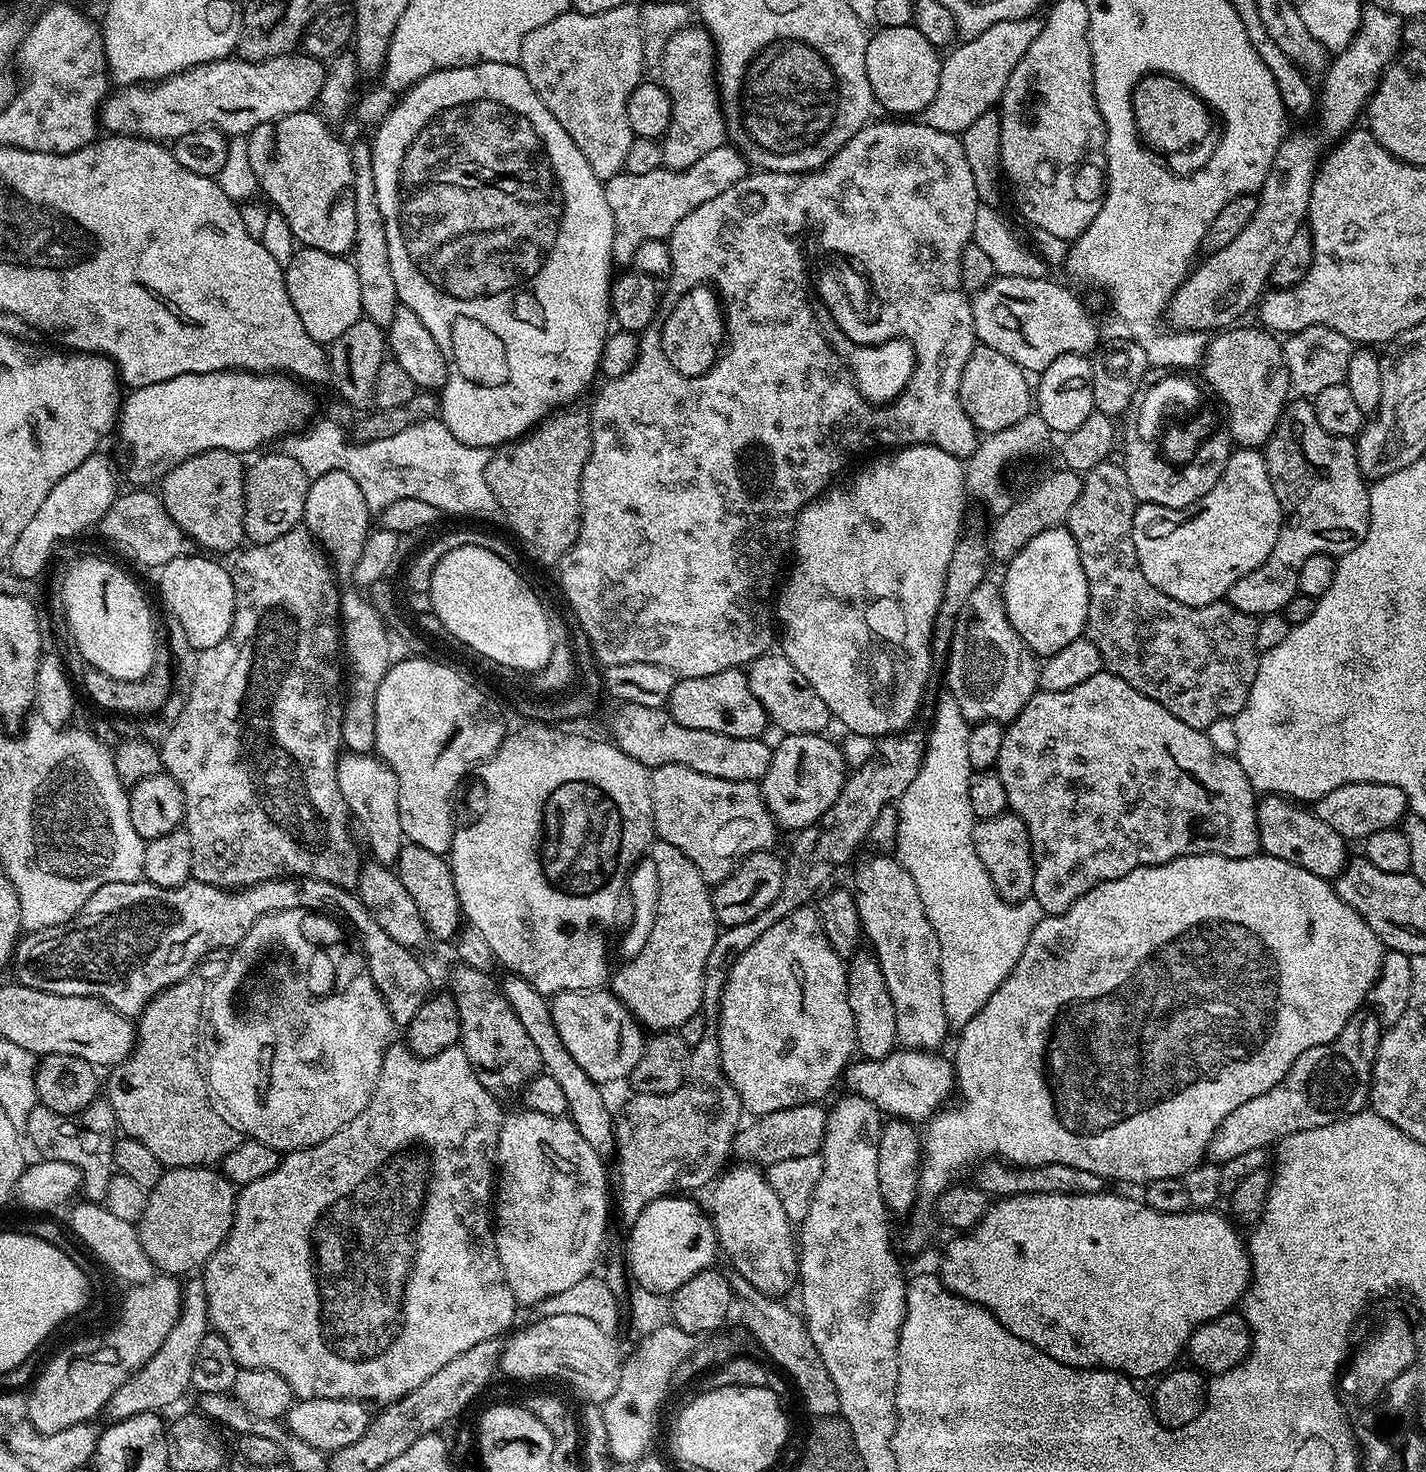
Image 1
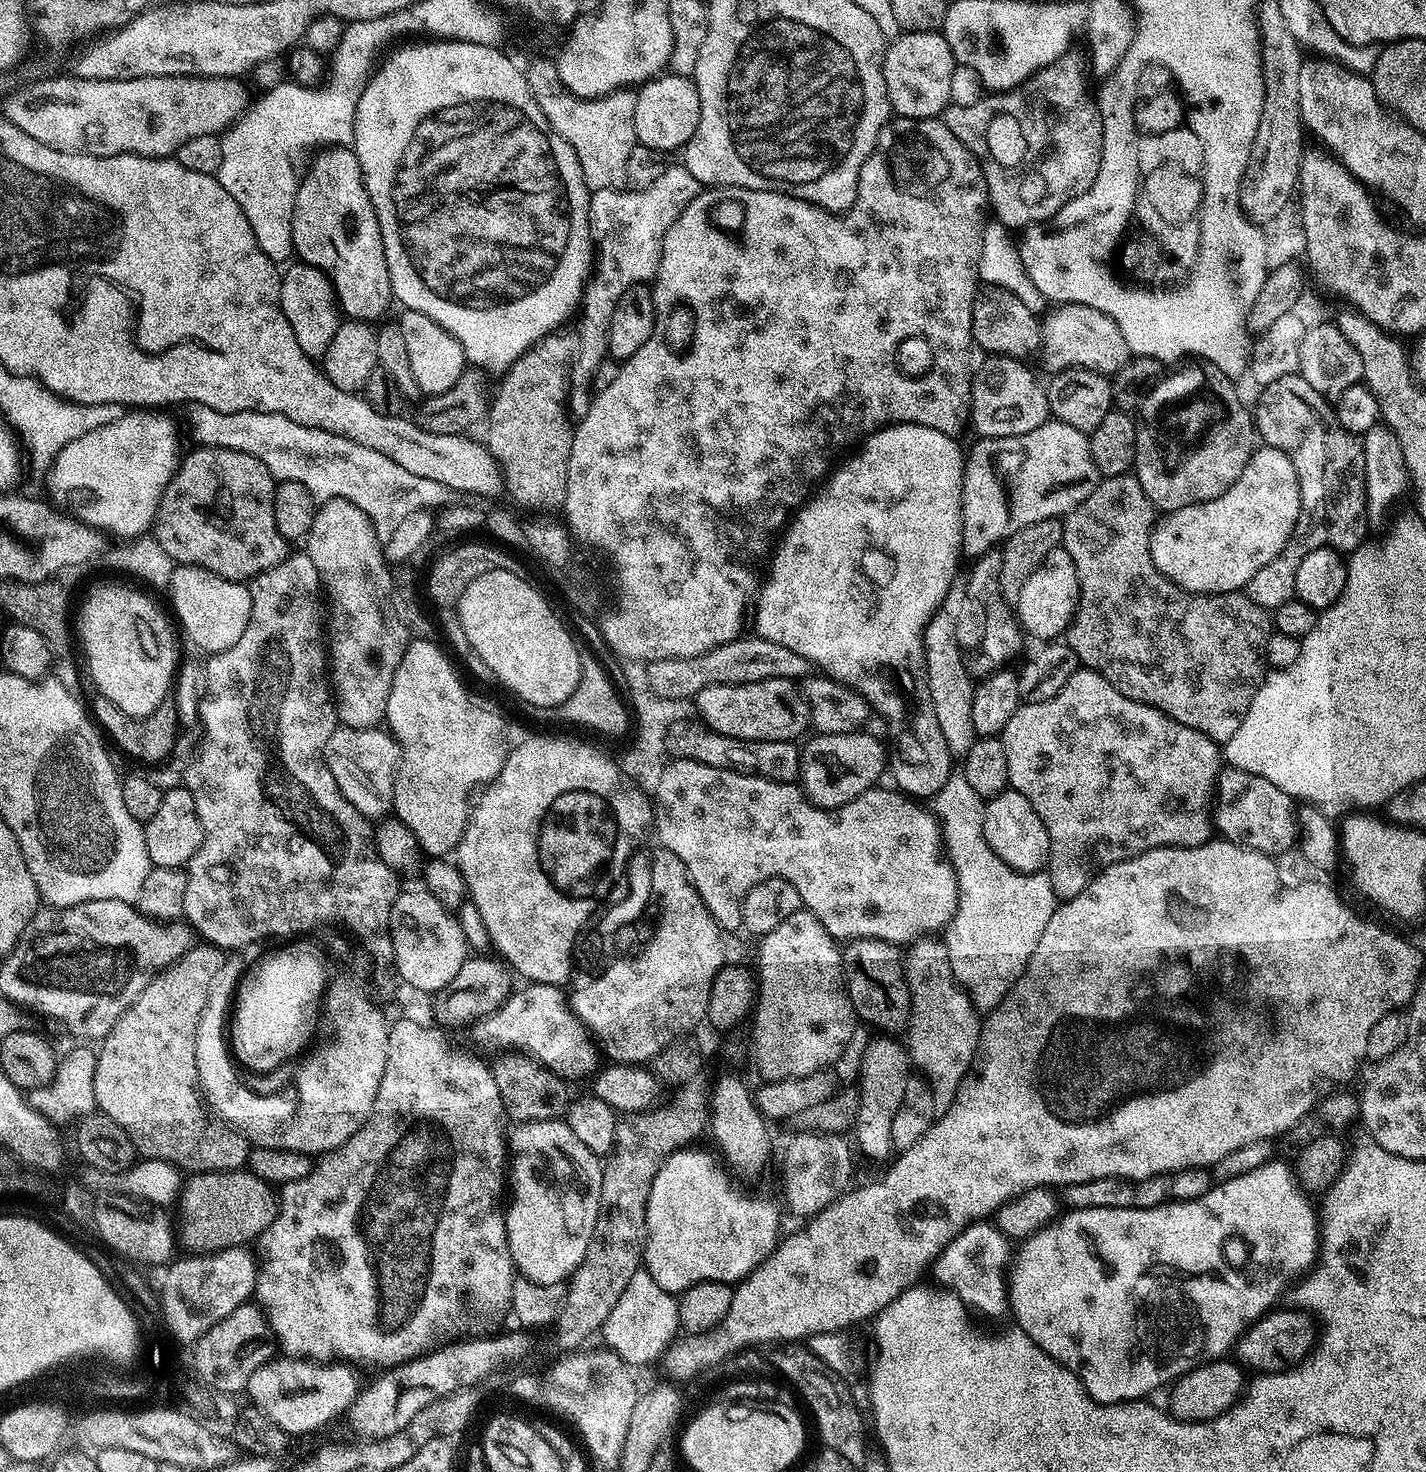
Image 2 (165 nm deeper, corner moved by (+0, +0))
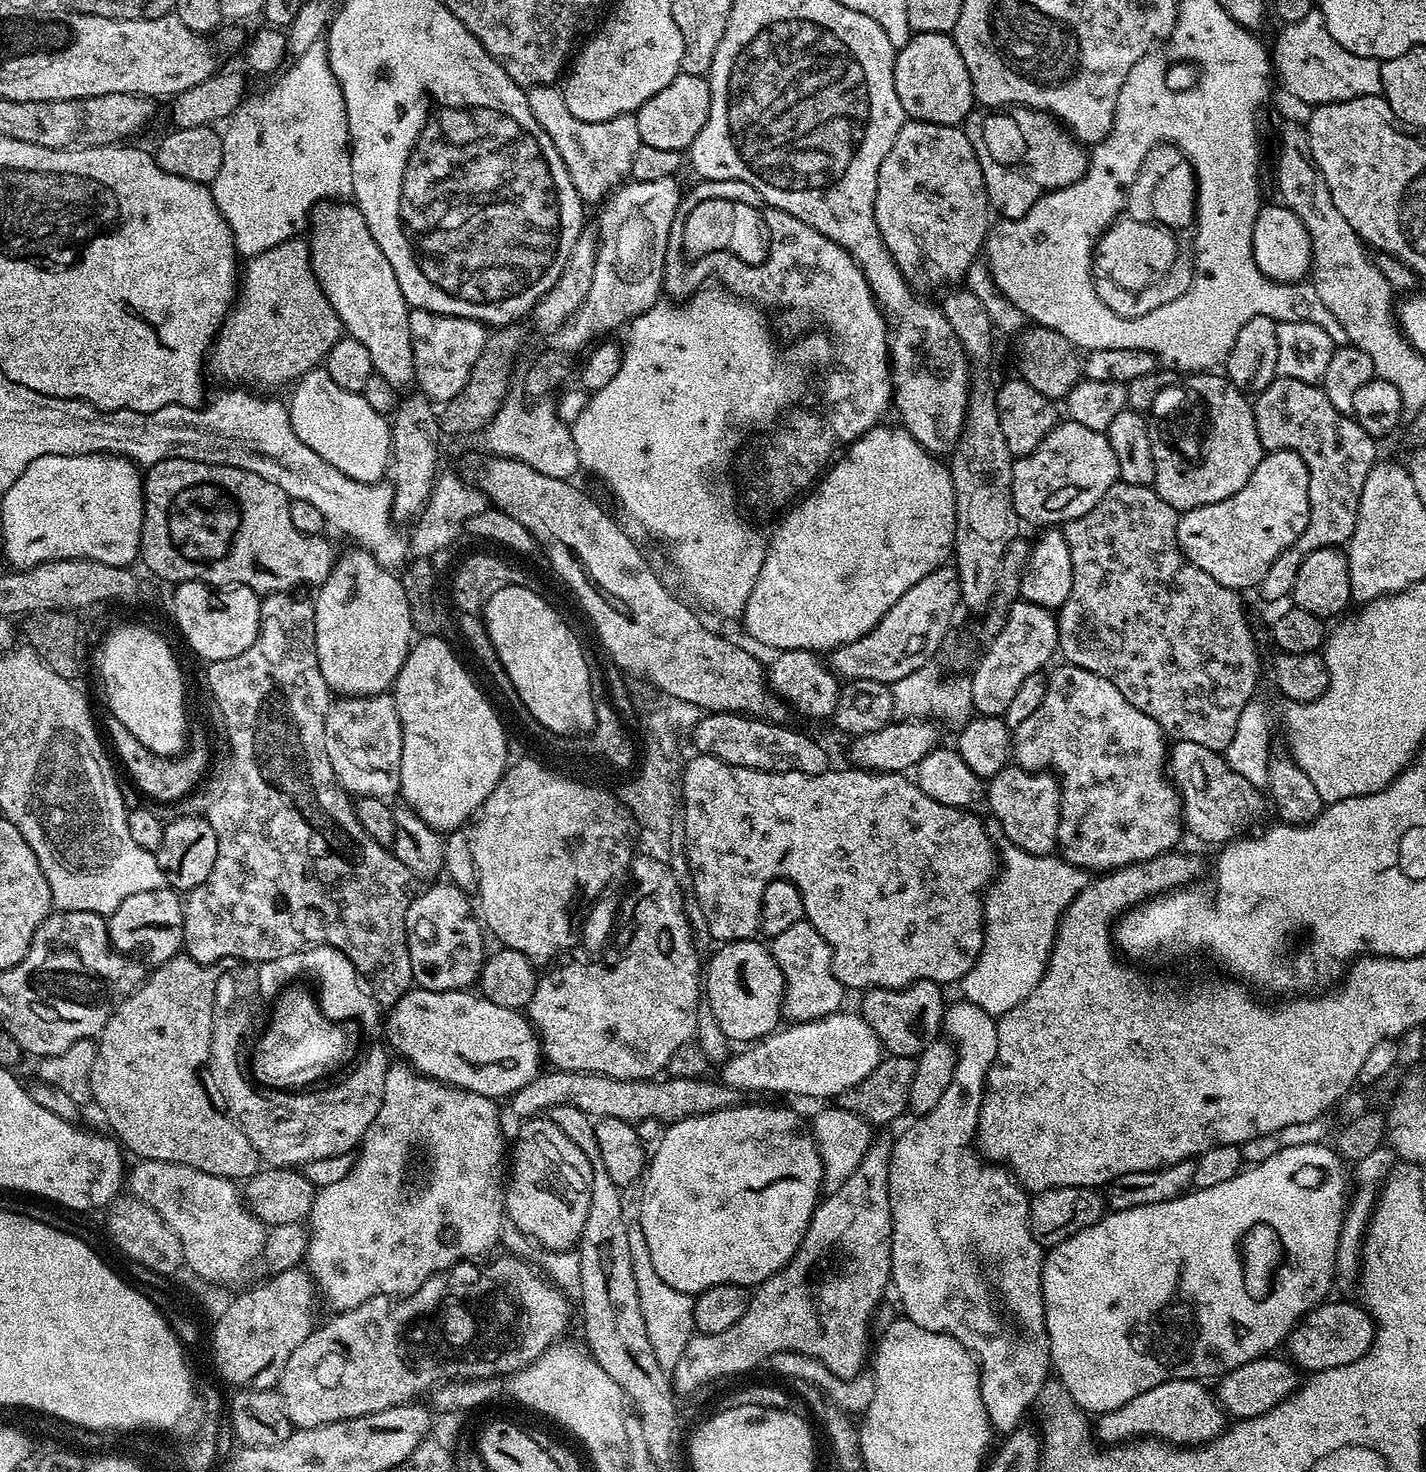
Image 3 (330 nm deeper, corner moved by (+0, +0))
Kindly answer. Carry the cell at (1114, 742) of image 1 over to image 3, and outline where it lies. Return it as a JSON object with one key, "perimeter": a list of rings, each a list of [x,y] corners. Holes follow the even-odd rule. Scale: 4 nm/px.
{"perimeter":[[[1067,662],[1061,663],[1061,665],[1061,668],[1053,667],[1051,669],[1046,694],[1043,695],[1038,710],[1034,710],[1034,714],[1030,714],[1030,718],[1026,718],[1026,722],[1022,722],[1022,726],[1018,726],[1012,732],[1012,756],[1015,763],[1019,767],[1025,768],[1027,772],[1047,770],[1056,777],[1056,783],[1060,785],[1060,821],[1056,839],[1059,855],[1067,864],[1083,868],[1089,874],[1107,874],[1117,868],[1125,868],[1127,864],[1140,864],[1143,860],[1163,856],[1164,853],[1173,851],[1179,845],[1176,843],[1179,842],[1180,835],[1185,835],[1186,829],[1180,795],[1177,794],[1176,787],[1173,786],[1166,771],[1170,744],[1164,731],[1160,729],[1158,722],[1154,722],[1154,718],[1150,718],[1150,714],[1142,714],[1142,710],[1138,710],[1138,706],[1130,706],[1130,702],[1126,702],[1126,698],[1122,698],[1122,690],[1118,690],[1118,686],[1114,686],[1114,682]]]}

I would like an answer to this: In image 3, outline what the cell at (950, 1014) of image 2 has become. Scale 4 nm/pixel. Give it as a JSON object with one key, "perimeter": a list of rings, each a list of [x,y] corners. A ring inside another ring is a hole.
{"perimeter":[[[959,1002],[949,1003],[944,1010],[943,1035],[951,1040],[956,1049],[956,1065],[954,1078],[950,1078],[950,1086],[946,1086],[946,1094],[938,1098],[938,1106],[925,1116],[913,1119],[913,1124],[897,1138],[891,1141],[888,1157],[888,1193],[890,1194],[890,1214],[892,1215],[892,1274],[891,1287],[896,1287],[895,1299],[902,1309],[903,1315],[931,1332],[944,1332],[952,1336],[976,1360],[980,1369],[980,1393],[986,1406],[988,1421],[997,1433],[1007,1434],[1021,1427],[1028,1407],[1035,1405],[1040,1399],[1040,1392],[1050,1379],[1052,1359],[1050,1358],[1050,1342],[1046,1334],[1046,1318],[1044,1317],[1044,1299],[1042,1298],[1042,1266],[1044,1265],[1045,1249],[1034,1238],[1028,1221],[1029,1193],[1019,1180],[1007,1168],[996,1162],[989,1162],[973,1147],[978,1126],[978,1114],[984,1097],[984,1085],[988,1083],[988,1071],[998,1054],[998,1030],[996,1020],[986,1014],[977,1004]]]}

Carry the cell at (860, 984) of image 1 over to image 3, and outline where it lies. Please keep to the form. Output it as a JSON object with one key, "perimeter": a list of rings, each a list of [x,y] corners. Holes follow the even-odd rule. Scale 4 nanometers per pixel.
{"perimeter":[[[874,1142],[868,1147],[858,1170],[854,1170],[838,1190],[828,1192],[816,1205],[800,1243],[800,1251],[796,1254],[796,1273],[785,1270],[768,1279],[768,1288],[776,1288],[776,1292],[784,1288],[784,1292],[788,1292],[788,1320],[792,1320],[792,1324],[800,1324],[800,1340],[792,1340],[792,1336],[788,1336],[788,1344],[800,1344],[800,1348],[804,1348],[803,1356],[825,1364],[843,1380],[853,1379],[855,1368],[863,1362],[867,1352],[869,1355],[868,1328],[870,1332],[876,1308],[885,1299],[884,1287],[887,1289],[890,1284],[892,1215],[888,1193],[889,1155],[887,1143]],[[832,1256],[844,1256],[845,1261],[828,1265]],[[819,1260],[824,1263],[821,1268],[816,1265]],[[812,1299],[821,1300],[821,1312],[816,1312]]]}

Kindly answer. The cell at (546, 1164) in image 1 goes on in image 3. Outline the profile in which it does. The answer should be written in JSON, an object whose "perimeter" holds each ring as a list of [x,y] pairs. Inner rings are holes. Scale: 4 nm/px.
{"perimeter":[[[532,1118],[521,1124],[524,1125],[516,1136],[516,1145],[510,1148],[510,1175],[504,1193],[507,1219],[512,1220],[529,1241],[536,1243],[537,1240],[541,1249],[549,1252],[575,1249],[582,1226],[586,1226],[586,1210],[590,1206],[590,1162],[551,1118]]]}

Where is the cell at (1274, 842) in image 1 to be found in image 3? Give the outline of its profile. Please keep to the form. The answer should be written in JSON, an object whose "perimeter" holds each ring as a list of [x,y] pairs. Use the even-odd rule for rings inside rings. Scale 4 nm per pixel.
{"perimeter":[[[1175,741],[1171,745],[1166,771],[1177,794],[1180,795],[1180,805],[1184,811],[1184,827],[1189,833],[1193,832],[1200,840],[1208,844],[1223,846],[1239,837],[1260,816],[1261,789],[1256,788],[1242,774],[1235,772],[1229,766],[1227,759],[1221,753],[1210,750],[1206,746],[1198,746],[1198,742]]]}

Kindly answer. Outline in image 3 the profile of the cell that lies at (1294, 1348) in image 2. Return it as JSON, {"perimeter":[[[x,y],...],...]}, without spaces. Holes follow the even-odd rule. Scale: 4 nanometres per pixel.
{"perimeter":[[[1332,1298],[1317,1308],[1311,1308],[1288,1335],[1286,1349],[1288,1348],[1287,1355],[1291,1363],[1297,1369],[1305,1368],[1305,1373],[1311,1374],[1358,1362],[1358,1358],[1362,1358],[1362,1354],[1370,1350],[1376,1336],[1376,1323],[1367,1308],[1356,1304],[1347,1304],[1344,1300]]]}

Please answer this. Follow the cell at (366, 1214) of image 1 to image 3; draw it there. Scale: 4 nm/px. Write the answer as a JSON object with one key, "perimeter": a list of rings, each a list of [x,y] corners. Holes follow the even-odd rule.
{"perimeter":[[[403,1062],[389,1063],[386,1070],[386,1090],[382,1094],[382,1106],[378,1106],[378,1114],[374,1114],[374,1122],[370,1122],[370,1126],[366,1130],[364,1139],[358,1145],[358,1151],[355,1153],[356,1161],[350,1170],[350,1174],[346,1174],[346,1178],[342,1178],[338,1182],[332,1183],[330,1186],[319,1189],[314,1198],[314,1206],[310,1210],[306,1221],[308,1229],[308,1249],[303,1258],[303,1263],[306,1265],[306,1271],[312,1278],[312,1283],[316,1286],[316,1291],[326,1303],[332,1307],[333,1313],[339,1314],[348,1312],[351,1308],[362,1306],[362,1302],[366,1302],[375,1296],[387,1296],[389,1298],[403,1298],[411,1294],[414,1290],[418,1290],[418,1286],[428,1284],[431,1281],[431,1276],[436,1276],[439,1272],[444,1272],[447,1268],[455,1266],[459,1260],[472,1260],[475,1256],[484,1256],[491,1250],[495,1244],[500,1240],[500,1227],[504,1225],[506,1219],[506,1209],[504,1206],[504,1193],[506,1191],[506,1144],[504,1148],[504,1136],[500,1133],[500,1112],[496,1109],[497,1101],[490,1096],[483,1096],[482,1094],[474,1094],[470,1090],[462,1090],[461,1088],[452,1088],[448,1084],[443,1084],[437,1080],[432,1080],[429,1076],[422,1076],[414,1068],[408,1067]]]}

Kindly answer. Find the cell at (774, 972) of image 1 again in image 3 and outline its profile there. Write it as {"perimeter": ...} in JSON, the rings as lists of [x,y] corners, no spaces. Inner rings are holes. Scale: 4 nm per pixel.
{"perimeter":[[[807,918],[794,922],[794,926],[790,926],[783,934],[771,937],[770,951],[774,962],[778,962],[778,970],[782,970],[782,978],[784,979],[784,1016],[789,1021],[801,1024],[807,1020],[820,1020],[823,1016],[829,1016],[835,1012],[841,1011],[846,995],[846,989],[843,984],[838,982],[838,978],[832,969],[832,951],[826,942],[826,938],[822,938],[822,934],[818,934],[818,930],[814,930],[814,926]]]}

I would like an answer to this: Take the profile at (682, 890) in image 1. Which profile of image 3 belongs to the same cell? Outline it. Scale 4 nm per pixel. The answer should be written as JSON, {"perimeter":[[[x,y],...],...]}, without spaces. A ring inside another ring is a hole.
{"perimeter":[[[633,855],[630,865],[632,872],[632,890],[634,895],[628,903],[622,906],[622,916],[625,916],[633,924],[632,933],[624,944],[624,949],[613,958],[609,964],[568,964],[561,972],[552,972],[549,976],[541,975],[536,982],[534,998],[530,998],[526,1015],[536,1029],[536,1035],[540,1037],[543,1055],[553,1069],[561,1072],[593,1072],[619,1080],[651,1080],[659,1077],[665,1071],[670,1062],[670,1054],[678,1050],[678,1046],[689,1043],[696,1036],[696,1019],[698,1010],[702,1006],[702,956],[693,940],[691,927],[688,925],[687,916],[684,913],[685,894],[674,878],[671,868],[667,863],[658,858],[646,855]]]}

